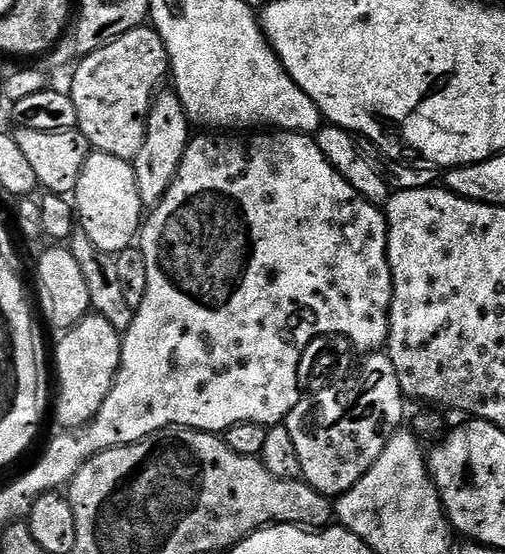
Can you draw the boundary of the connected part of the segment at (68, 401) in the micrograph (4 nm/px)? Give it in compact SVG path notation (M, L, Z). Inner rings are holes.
M84 317L57 345L57 421L62 430L80 429L103 407L121 362L122 334L107 319Z

